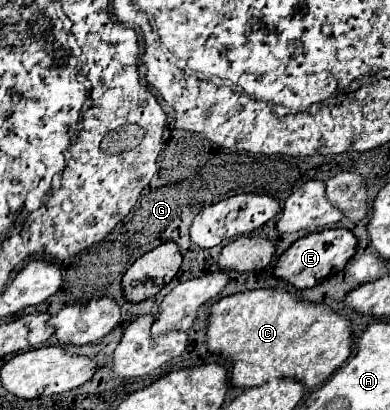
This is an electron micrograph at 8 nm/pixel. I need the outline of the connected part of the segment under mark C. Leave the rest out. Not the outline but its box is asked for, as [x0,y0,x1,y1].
[205,288,351,390]

